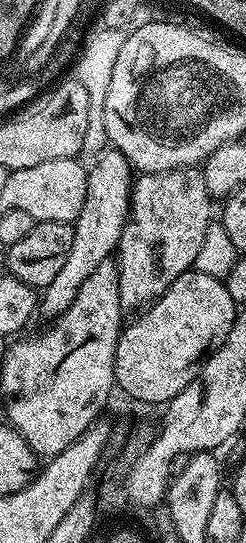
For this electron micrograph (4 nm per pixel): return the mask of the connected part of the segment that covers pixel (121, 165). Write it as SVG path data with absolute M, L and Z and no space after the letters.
M115 148L105 149L104 153L95 159L93 166L87 167L88 183L86 184L86 200L82 200L82 212L78 212L76 221L72 227L74 232L74 244L70 248L70 256L66 260L65 266L50 280L48 286L43 287L42 297L39 299L38 306L44 310L48 316L55 316L66 312L70 304L74 304L74 296L78 296L78 288L86 284L87 278L93 274L94 268L102 264L102 260L113 257L116 247L120 245L120 237L124 231L124 226L128 222L128 208L132 205L132 184L134 181L134 171L132 165L122 156L122 152Z

